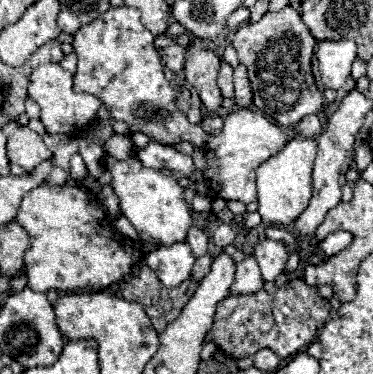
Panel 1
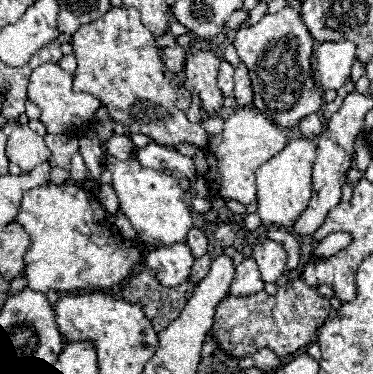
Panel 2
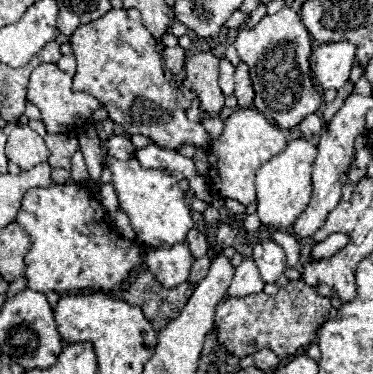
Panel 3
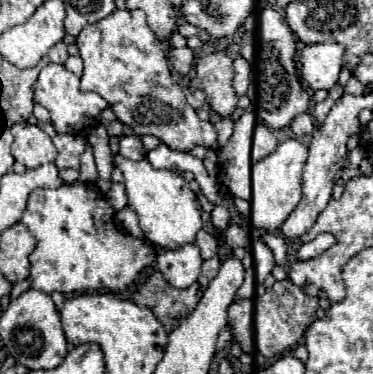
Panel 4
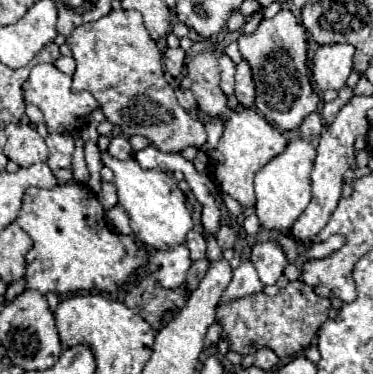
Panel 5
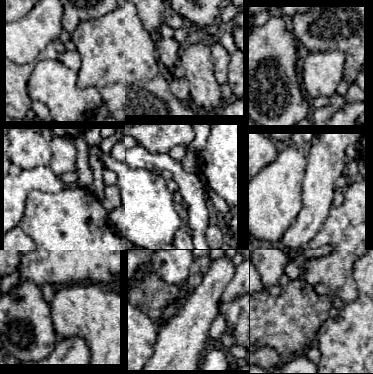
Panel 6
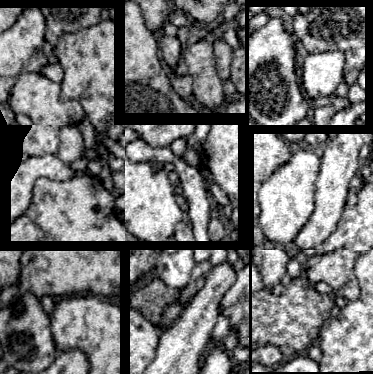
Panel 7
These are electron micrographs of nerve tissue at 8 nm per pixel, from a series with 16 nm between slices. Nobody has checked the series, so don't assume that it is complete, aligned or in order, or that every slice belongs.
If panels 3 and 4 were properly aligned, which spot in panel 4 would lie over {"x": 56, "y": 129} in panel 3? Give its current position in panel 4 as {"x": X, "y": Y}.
{"x": 65, "y": 129}

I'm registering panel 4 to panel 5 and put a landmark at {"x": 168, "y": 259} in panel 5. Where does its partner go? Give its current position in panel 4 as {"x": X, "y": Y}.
{"x": 178, "y": 259}

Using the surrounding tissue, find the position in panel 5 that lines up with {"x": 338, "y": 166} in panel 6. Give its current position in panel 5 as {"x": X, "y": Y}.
{"x": 347, "y": 158}

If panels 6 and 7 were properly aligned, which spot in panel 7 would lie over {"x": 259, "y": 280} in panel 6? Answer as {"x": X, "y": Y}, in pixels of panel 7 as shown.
{"x": 261, "y": 278}

